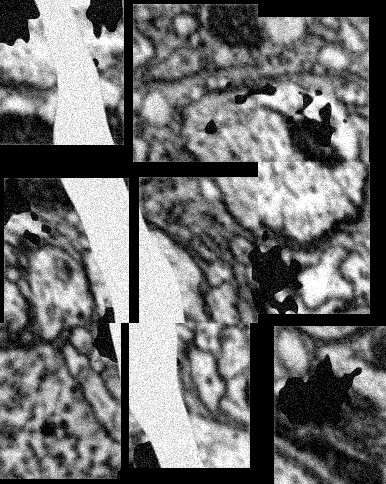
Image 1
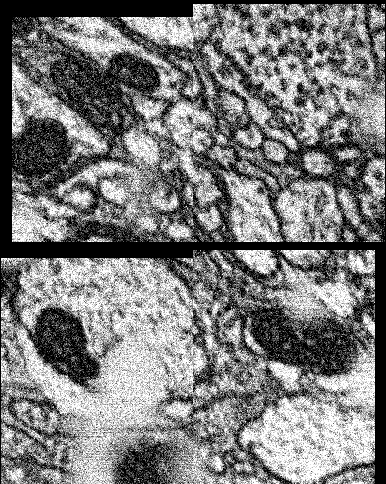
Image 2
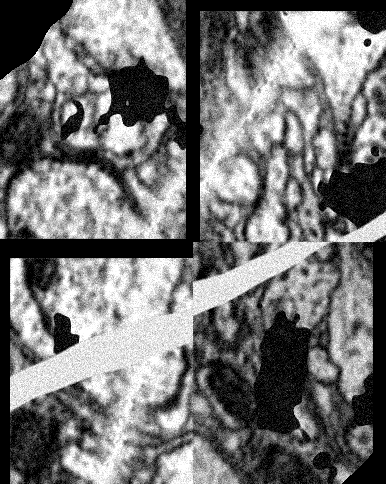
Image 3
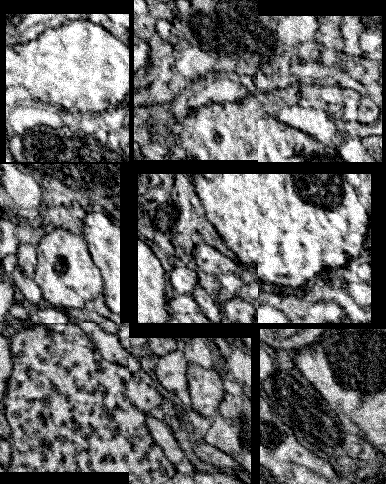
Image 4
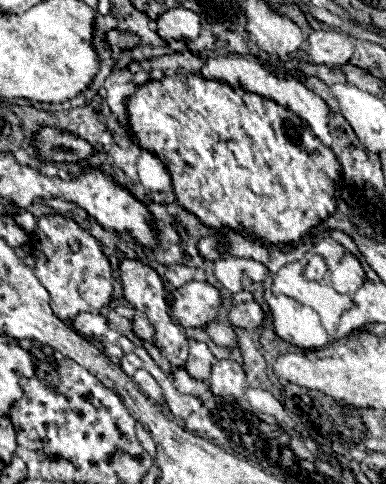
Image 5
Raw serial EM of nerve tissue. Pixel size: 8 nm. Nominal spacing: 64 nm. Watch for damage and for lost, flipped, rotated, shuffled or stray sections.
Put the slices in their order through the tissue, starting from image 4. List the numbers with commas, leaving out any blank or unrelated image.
4, 2, 1, 3, 5

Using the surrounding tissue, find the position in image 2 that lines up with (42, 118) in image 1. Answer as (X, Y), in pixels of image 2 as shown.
(301, 366)

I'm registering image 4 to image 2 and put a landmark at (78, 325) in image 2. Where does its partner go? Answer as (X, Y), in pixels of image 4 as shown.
(295, 187)

